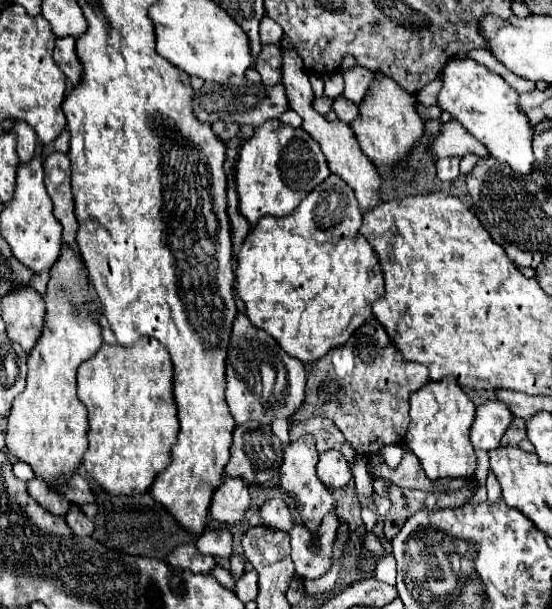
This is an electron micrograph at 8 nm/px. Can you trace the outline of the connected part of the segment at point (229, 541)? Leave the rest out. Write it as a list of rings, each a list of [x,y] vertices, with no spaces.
[[[209,530],[201,534],[197,540],[197,548],[201,554],[209,554],[215,558],[229,558],[233,552],[233,536],[229,530]]]

